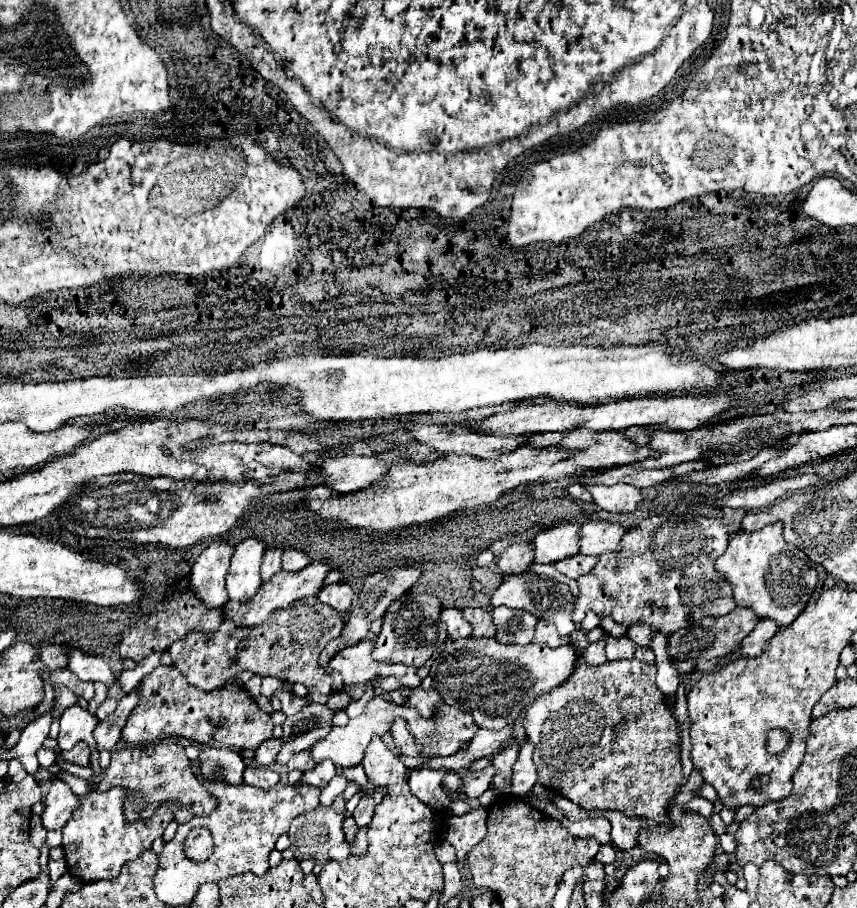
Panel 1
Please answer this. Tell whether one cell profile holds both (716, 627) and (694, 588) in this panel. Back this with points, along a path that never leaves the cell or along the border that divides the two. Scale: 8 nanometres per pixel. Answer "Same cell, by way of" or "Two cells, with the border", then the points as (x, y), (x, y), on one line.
Two cells, with the border (669, 636), (671, 633), (700, 622), (706, 616), (714, 618), (726, 616), (737, 605)

